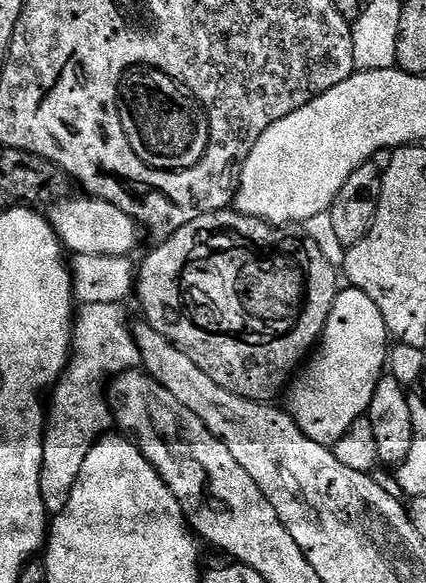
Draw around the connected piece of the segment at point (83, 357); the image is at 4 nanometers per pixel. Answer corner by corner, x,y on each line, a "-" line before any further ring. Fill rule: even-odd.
92,303
82,305
73,318
72,356
66,372
53,386
54,406
51,409
49,406
46,423
40,491
47,514
64,511
88,451
99,437
111,432
112,405
108,400
108,382
119,373
137,370
142,360
142,352
134,341
132,321
126,318
122,309
121,304

